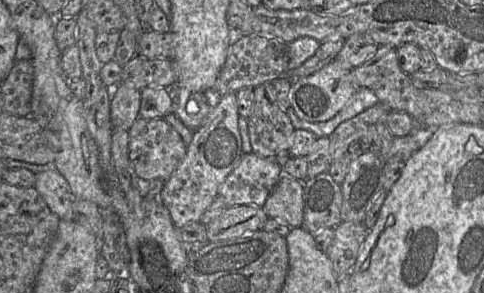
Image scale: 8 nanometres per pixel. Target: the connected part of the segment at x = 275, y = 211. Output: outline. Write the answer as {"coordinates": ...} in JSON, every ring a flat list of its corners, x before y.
{"coordinates":[[283,175,264,206,269,218,287,223,291,228,302,227,304,212,304,183]]}

